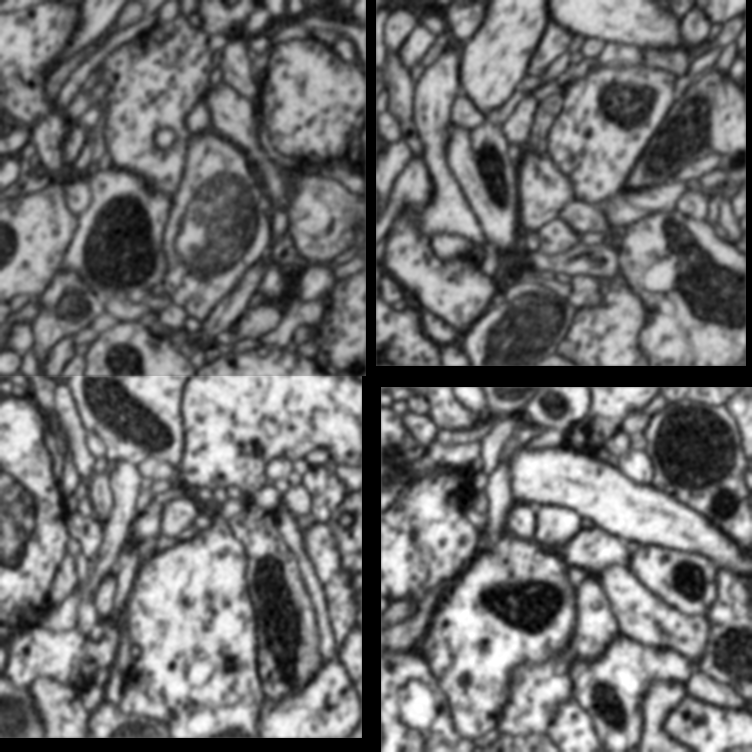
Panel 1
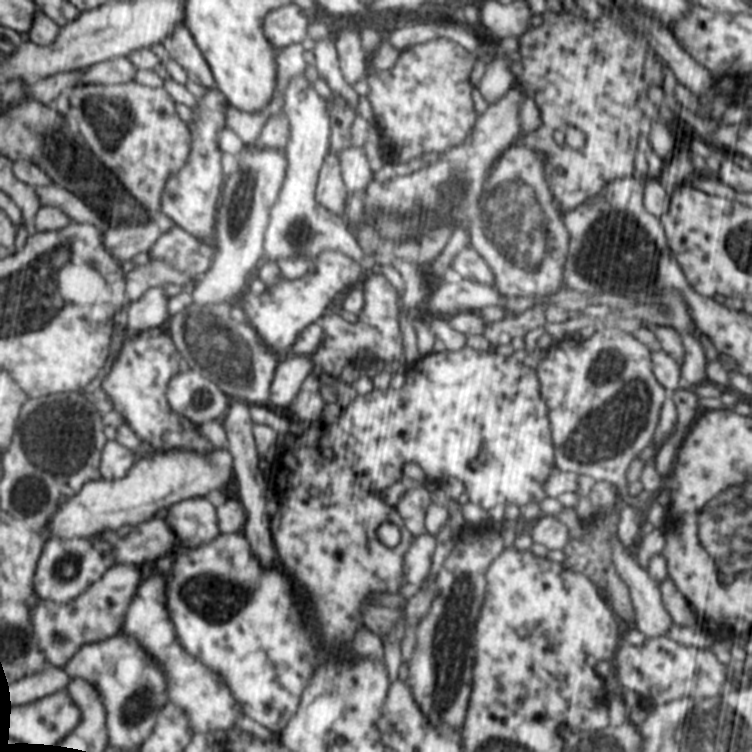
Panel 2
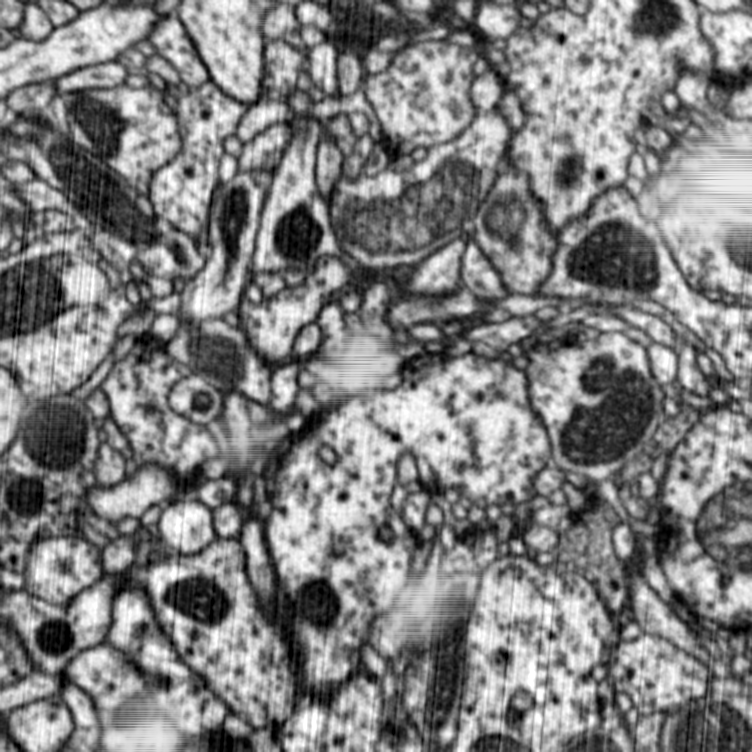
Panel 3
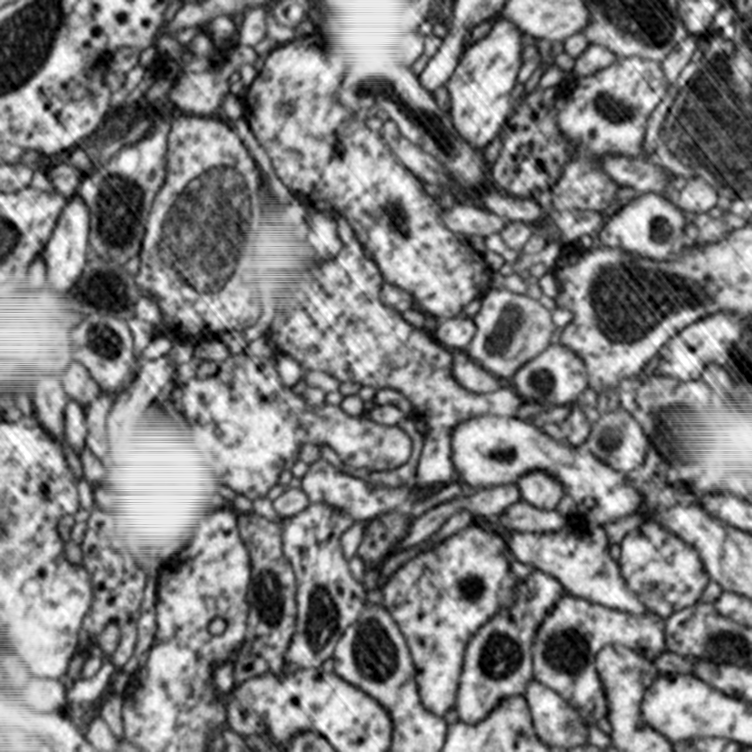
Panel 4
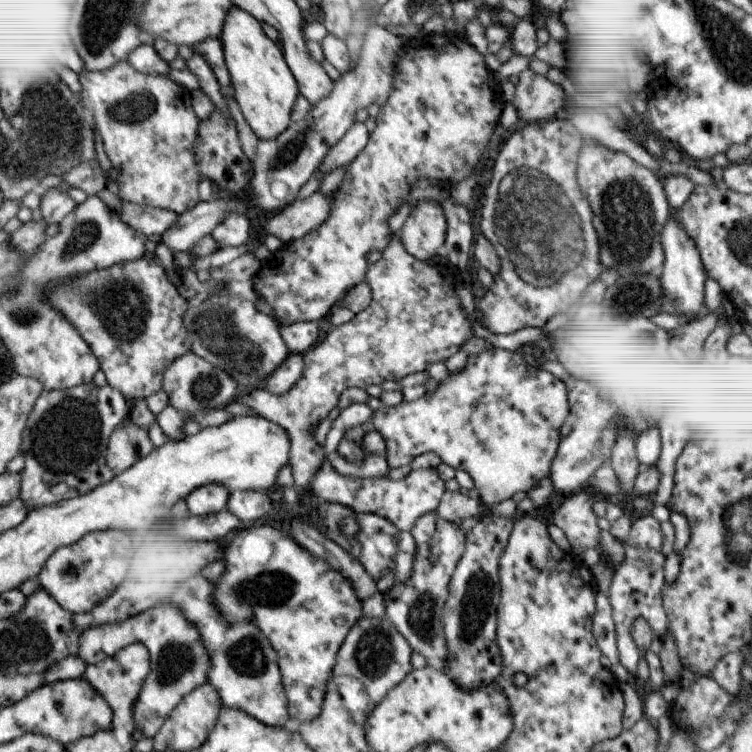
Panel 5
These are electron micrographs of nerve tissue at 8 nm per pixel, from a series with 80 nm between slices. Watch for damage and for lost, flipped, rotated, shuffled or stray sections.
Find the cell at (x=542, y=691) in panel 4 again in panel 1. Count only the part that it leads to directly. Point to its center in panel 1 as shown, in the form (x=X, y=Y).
(x=571, y=731)

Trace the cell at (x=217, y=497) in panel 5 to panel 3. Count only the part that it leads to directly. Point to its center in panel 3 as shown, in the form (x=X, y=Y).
(x=186, y=527)

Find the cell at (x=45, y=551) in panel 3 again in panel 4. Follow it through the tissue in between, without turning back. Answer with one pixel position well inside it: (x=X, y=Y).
(x=666, y=575)

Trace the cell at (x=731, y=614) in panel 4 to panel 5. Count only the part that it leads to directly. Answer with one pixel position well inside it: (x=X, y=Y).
(x=9, y=604)

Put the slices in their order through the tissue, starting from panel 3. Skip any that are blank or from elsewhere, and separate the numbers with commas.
3, 2, 1, 5, 4

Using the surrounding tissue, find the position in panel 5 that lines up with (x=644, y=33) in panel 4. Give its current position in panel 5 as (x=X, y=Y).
(x=107, y=33)

